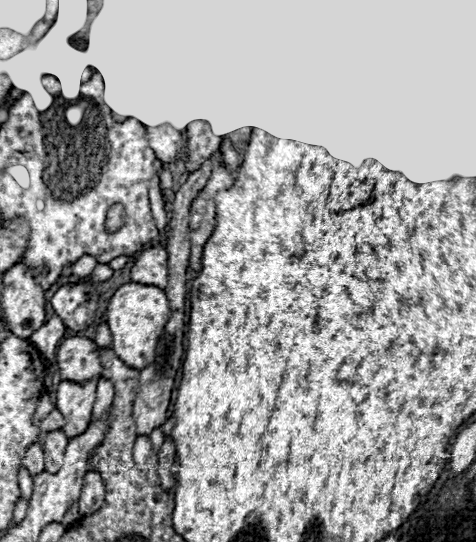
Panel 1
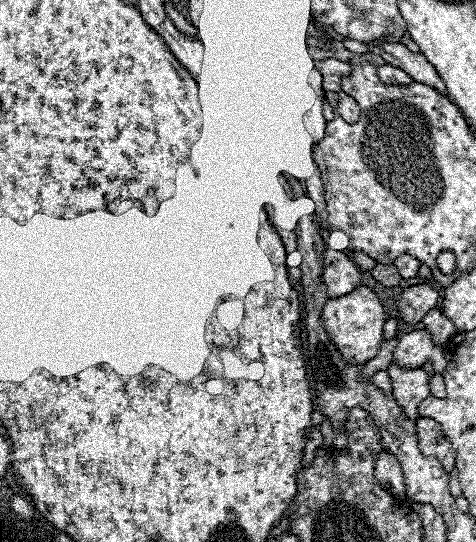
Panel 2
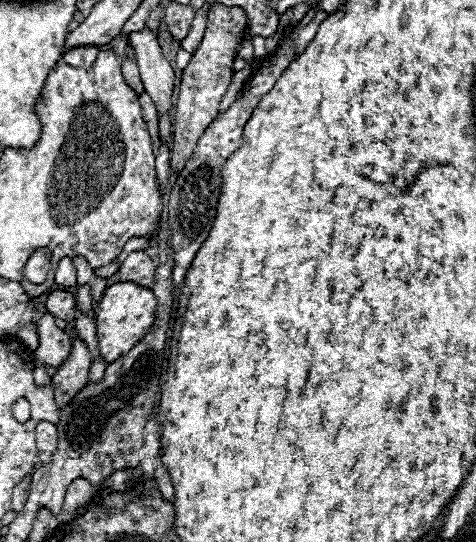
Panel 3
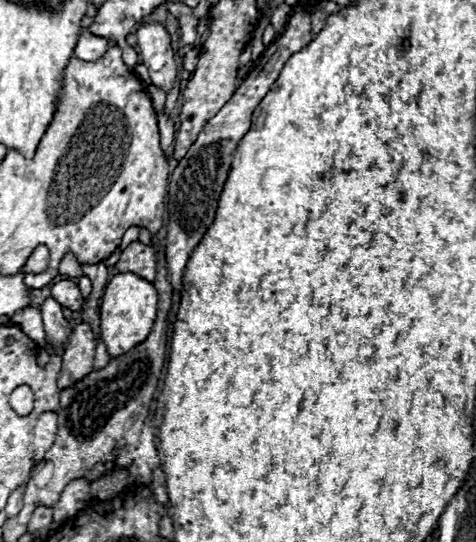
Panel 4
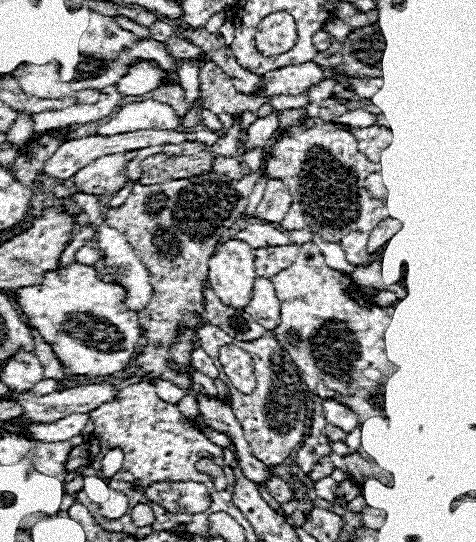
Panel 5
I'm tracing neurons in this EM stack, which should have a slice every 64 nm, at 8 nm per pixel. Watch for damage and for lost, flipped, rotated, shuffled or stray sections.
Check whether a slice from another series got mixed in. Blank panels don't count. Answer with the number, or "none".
5

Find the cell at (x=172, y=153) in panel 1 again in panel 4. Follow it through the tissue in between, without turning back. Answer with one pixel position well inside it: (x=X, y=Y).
(x=155, y=44)

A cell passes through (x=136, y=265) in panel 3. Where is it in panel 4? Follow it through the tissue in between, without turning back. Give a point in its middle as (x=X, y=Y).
(x=138, y=257)

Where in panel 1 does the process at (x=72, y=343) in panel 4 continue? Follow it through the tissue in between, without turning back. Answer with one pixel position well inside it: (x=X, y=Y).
(x=75, y=399)

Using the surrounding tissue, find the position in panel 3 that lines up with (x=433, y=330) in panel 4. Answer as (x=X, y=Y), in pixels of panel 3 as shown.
(x=438, y=339)

